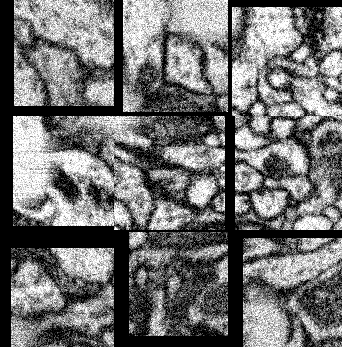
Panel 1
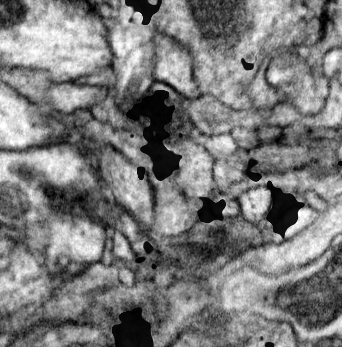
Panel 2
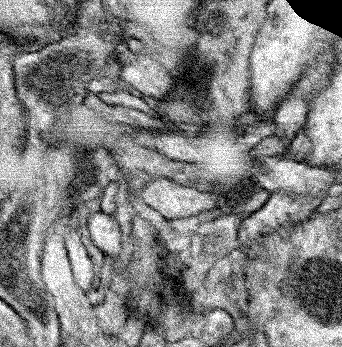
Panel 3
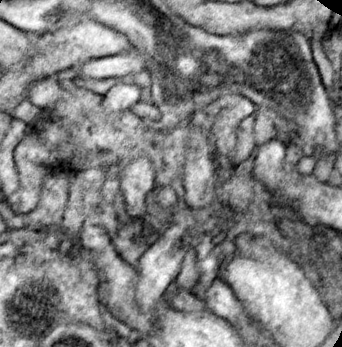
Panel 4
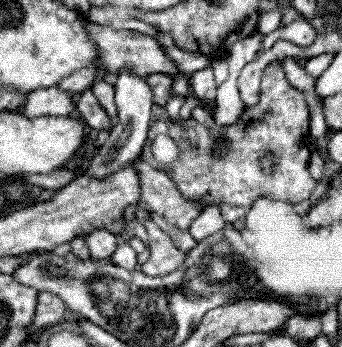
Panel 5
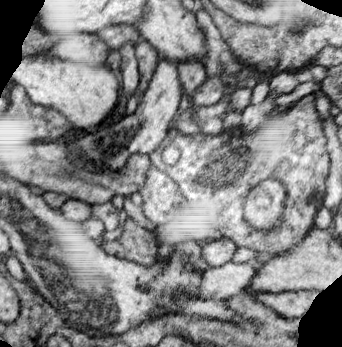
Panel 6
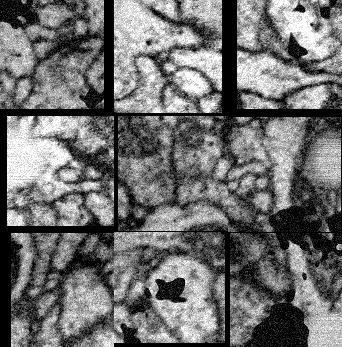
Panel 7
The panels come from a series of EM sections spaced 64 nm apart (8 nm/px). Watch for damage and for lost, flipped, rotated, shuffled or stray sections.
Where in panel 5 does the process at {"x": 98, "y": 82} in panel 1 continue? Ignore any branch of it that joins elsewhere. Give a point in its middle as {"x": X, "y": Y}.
{"x": 49, "y": 102}

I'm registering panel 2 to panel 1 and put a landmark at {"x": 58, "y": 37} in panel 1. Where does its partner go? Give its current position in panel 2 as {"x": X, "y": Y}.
{"x": 39, "y": 61}

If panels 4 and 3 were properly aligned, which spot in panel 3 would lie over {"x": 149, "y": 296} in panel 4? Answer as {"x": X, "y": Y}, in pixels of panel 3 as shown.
{"x": 301, "y": 173}

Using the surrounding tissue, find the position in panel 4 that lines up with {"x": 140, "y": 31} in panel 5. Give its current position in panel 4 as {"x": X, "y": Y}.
{"x": 117, "y": 316}

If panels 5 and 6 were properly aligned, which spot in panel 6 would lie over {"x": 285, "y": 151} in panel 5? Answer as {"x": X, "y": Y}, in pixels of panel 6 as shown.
{"x": 290, "y": 200}

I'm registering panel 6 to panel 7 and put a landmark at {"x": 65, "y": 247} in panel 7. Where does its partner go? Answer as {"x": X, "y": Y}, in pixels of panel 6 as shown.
{"x": 210, "y": 38}

